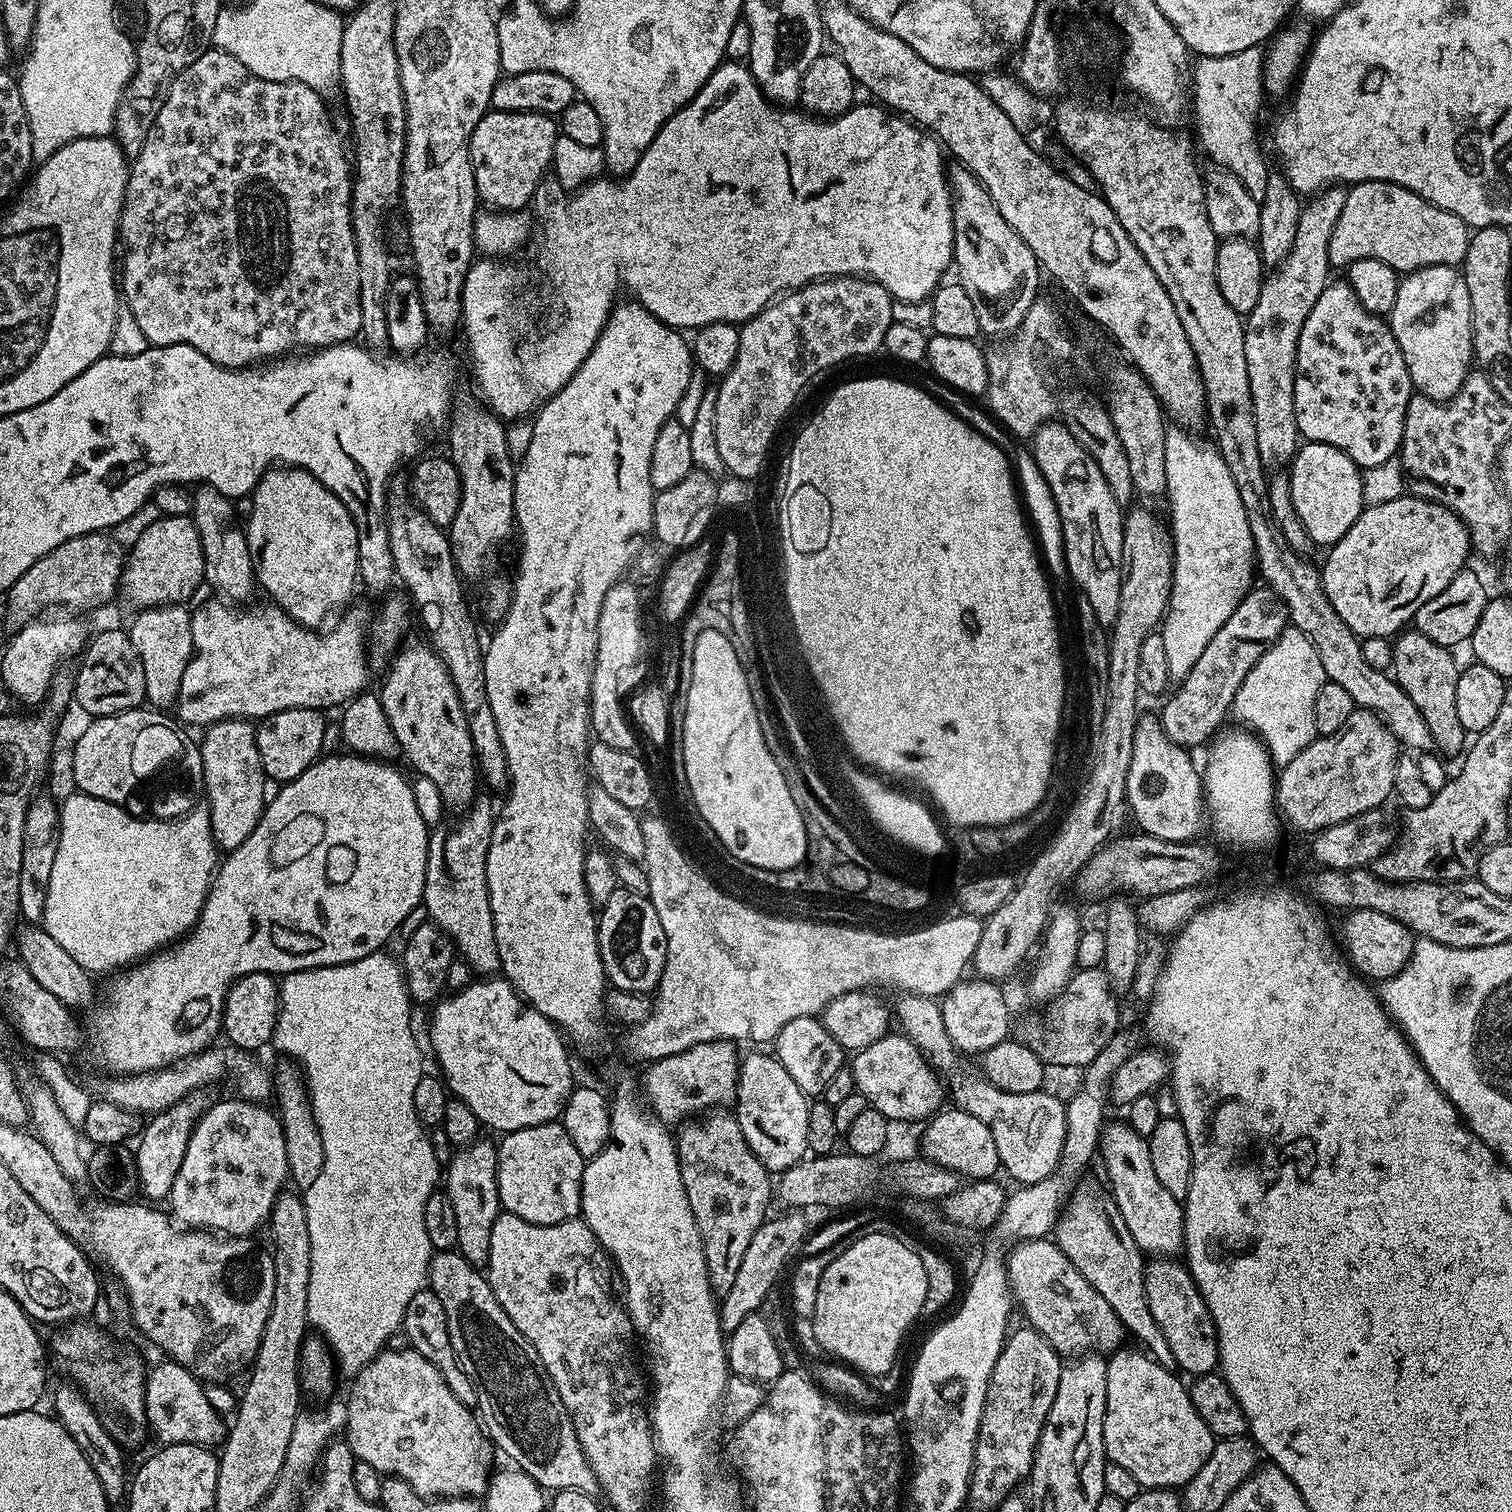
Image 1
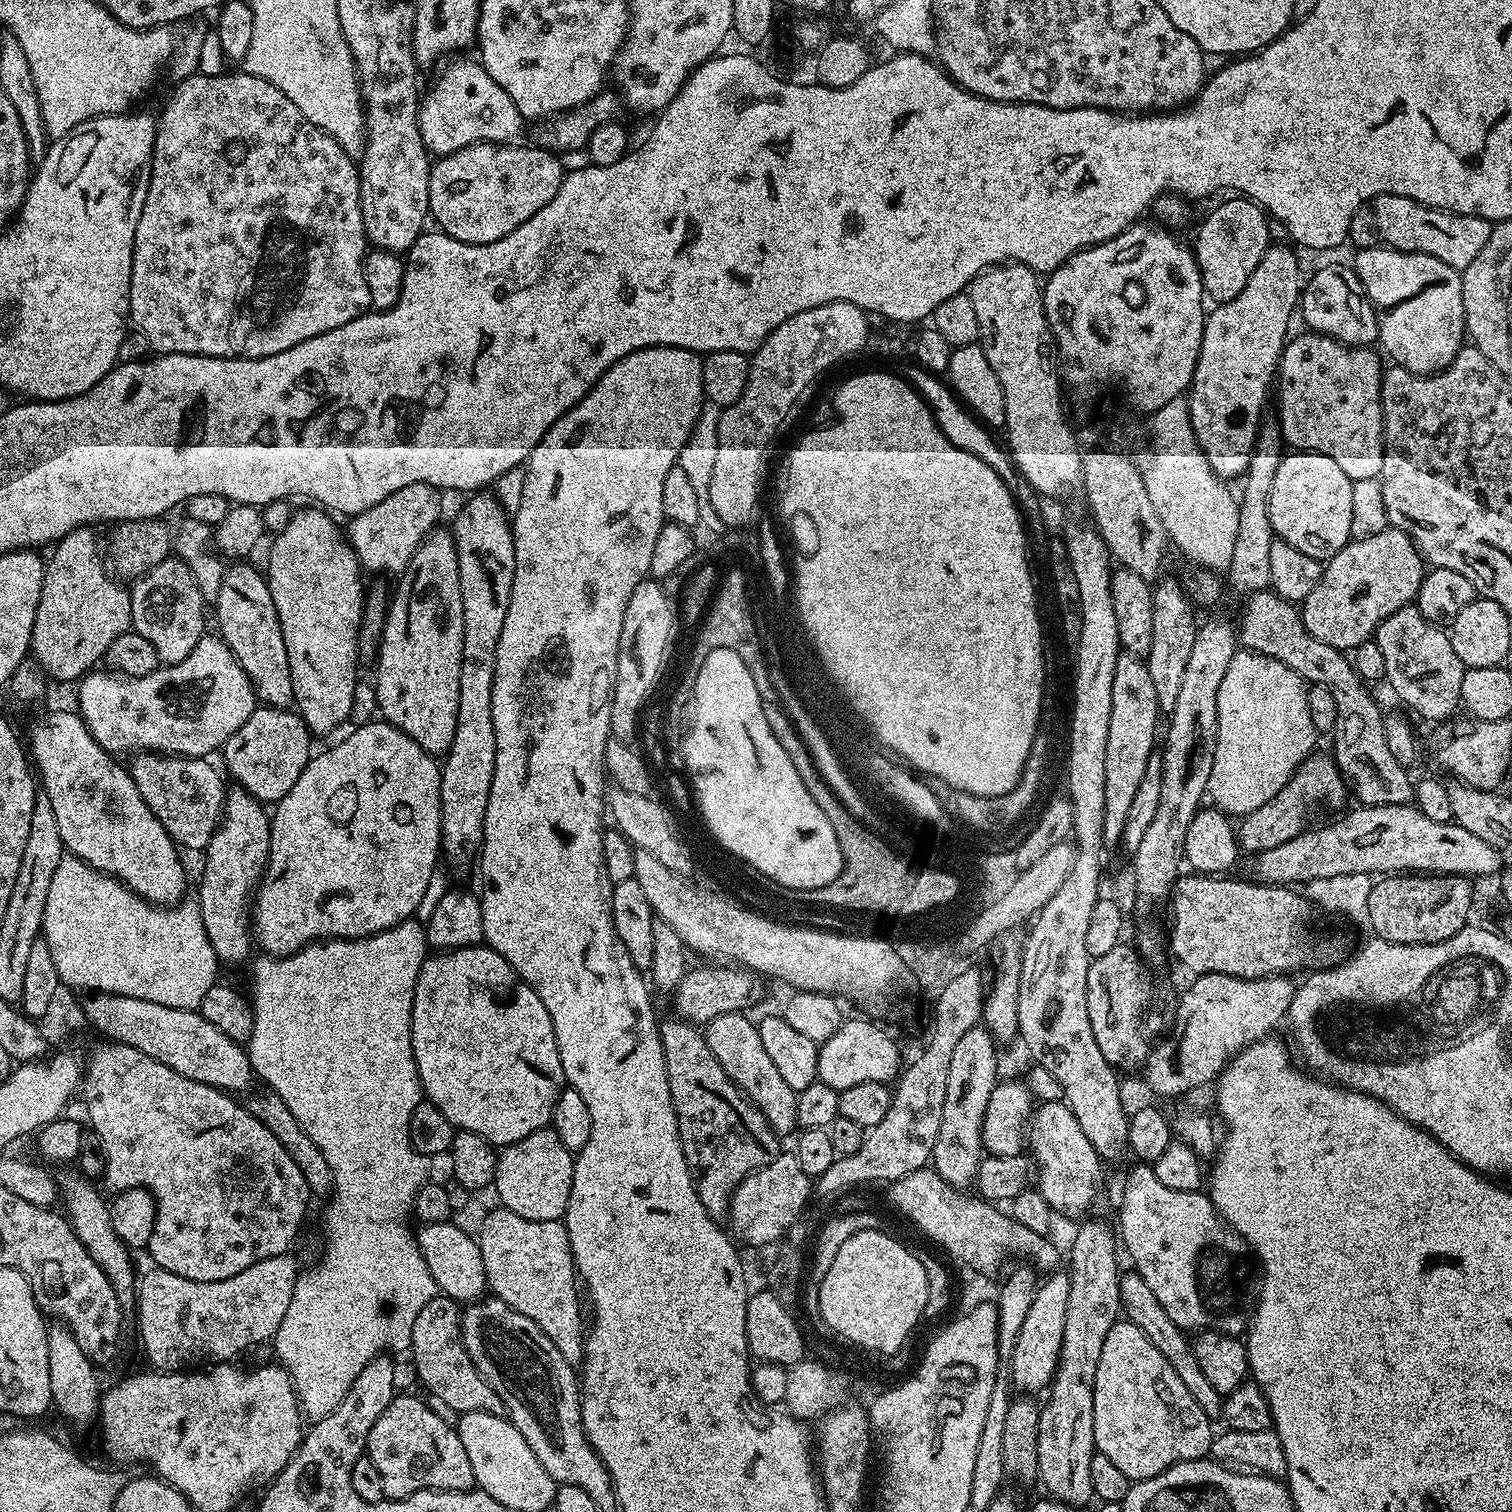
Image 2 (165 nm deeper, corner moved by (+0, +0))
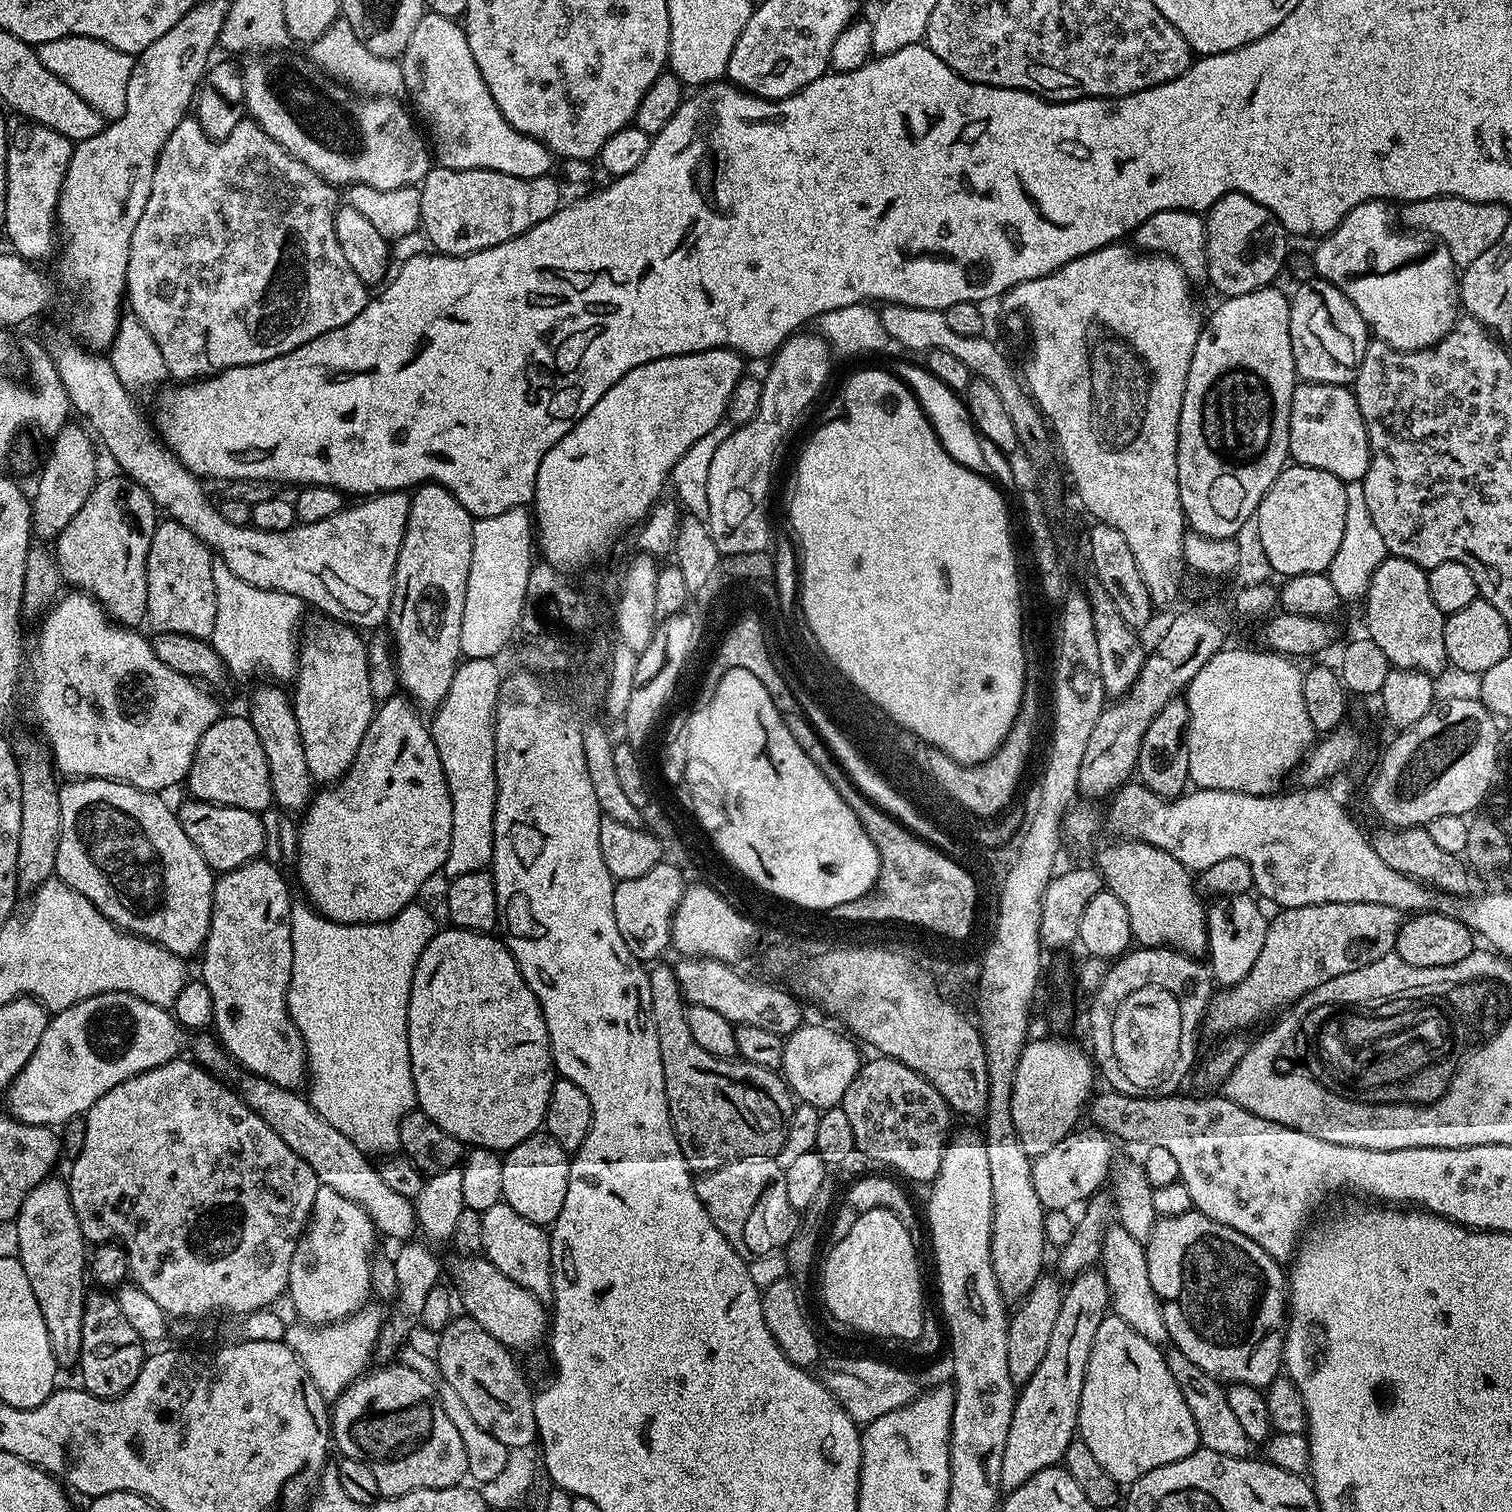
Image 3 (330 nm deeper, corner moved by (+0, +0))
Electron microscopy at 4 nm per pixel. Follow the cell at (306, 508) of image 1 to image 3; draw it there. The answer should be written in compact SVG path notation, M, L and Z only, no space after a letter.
M327 618L316 619L320 620L314 621L309 628L307 625L302 632L294 677L296 693L293 691L290 699L298 718L298 730L302 734L302 750L306 750L306 766L310 766L310 774L317 785L327 786L342 779L352 769L358 746L362 746L362 738L374 715L374 701L371 696L370 670L367 668L368 645L365 637L350 624Z

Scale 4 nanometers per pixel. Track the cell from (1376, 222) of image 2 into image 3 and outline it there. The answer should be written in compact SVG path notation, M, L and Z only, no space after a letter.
M1441 196L1434 200L1414 200L1403 205L1404 208L1398 212L1398 216L1404 219L1403 227L1408 230L1415 230L1420 234L1431 234L1439 243L1450 250L1450 258L1457 266L1466 266L1474 262L1474 258L1479 258L1484 251L1490 250L1498 238L1506 230L1506 222L1510 219L1510 208L1507 204L1495 204L1494 202L1470 202L1466 198L1457 196Z

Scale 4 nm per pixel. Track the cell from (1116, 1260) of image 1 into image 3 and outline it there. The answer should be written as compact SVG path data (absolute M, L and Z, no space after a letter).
M1169 1347L1164 1352L1164 1361L1170 1374L1174 1374L1174 1382L1178 1382L1178 1390L1182 1390L1182 1398L1186 1398L1186 1406L1190 1406L1190 1414L1194 1414L1194 1426L1198 1426L1201 1445L1218 1454L1247 1457L1250 1442L1236 1415L1230 1410L1225 1385L1206 1374L1206 1370L1194 1366L1194 1362L1190 1362L1190 1358L1186 1358L1186 1354L1182 1354L1182 1350L1177 1348Z

